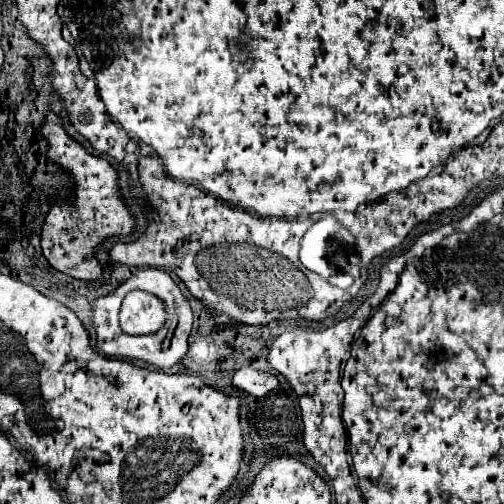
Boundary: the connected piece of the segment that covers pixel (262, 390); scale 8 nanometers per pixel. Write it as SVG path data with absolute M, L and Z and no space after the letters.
M241 367L233 377L233 385L241 391L247 391L249 395L265 397L269 391L273 391L279 385L279 381L271 373L257 371L253 367Z

